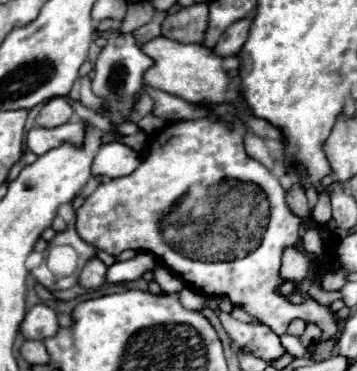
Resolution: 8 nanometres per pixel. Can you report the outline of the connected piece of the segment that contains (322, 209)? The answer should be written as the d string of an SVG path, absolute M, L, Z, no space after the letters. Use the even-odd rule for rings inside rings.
M326 192L319 194L318 202L312 210L313 220L317 225L324 225L332 218L329 195Z

